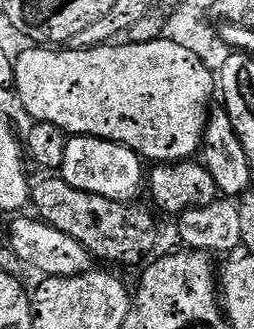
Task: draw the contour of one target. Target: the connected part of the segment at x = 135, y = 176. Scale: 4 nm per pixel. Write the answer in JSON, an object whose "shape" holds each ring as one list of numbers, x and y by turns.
{"shape":[[70,135,65,141,65,153,59,167,59,176,75,190,129,202,136,197,133,195,143,188,141,164,143,165,142,157,125,144,117,144,114,140,100,140,98,136]]}

